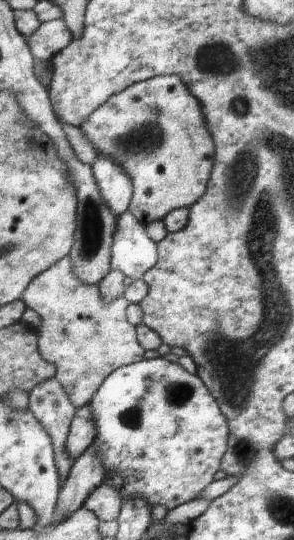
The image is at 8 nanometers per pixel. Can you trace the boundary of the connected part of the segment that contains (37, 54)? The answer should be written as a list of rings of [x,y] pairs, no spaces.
[[[62,18],[41,23],[35,32],[26,38],[27,46],[36,61],[50,63],[72,39],[72,32]]]

